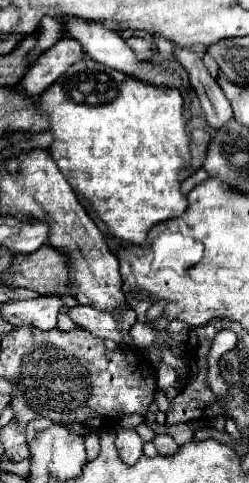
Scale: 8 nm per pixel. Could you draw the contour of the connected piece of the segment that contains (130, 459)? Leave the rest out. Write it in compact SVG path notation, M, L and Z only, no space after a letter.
M132 428L118 430L116 448L118 448L118 452L120 452L122 462L126 462L126 464L136 464L138 458L142 456L142 438L140 438L140 436L136 434L136 430L132 430Z

